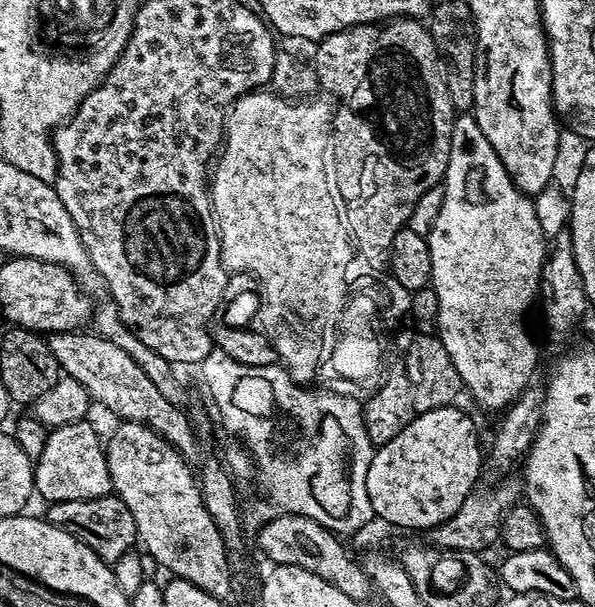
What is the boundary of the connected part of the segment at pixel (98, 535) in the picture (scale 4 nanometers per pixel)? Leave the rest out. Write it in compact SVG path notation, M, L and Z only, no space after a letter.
M108 495L97 499L73 499L72 501L53 501L46 506L46 520L51 524L69 531L73 539L85 543L96 555L108 563L121 559L121 555L136 548L139 532L133 519L133 511L125 507L121 498Z

